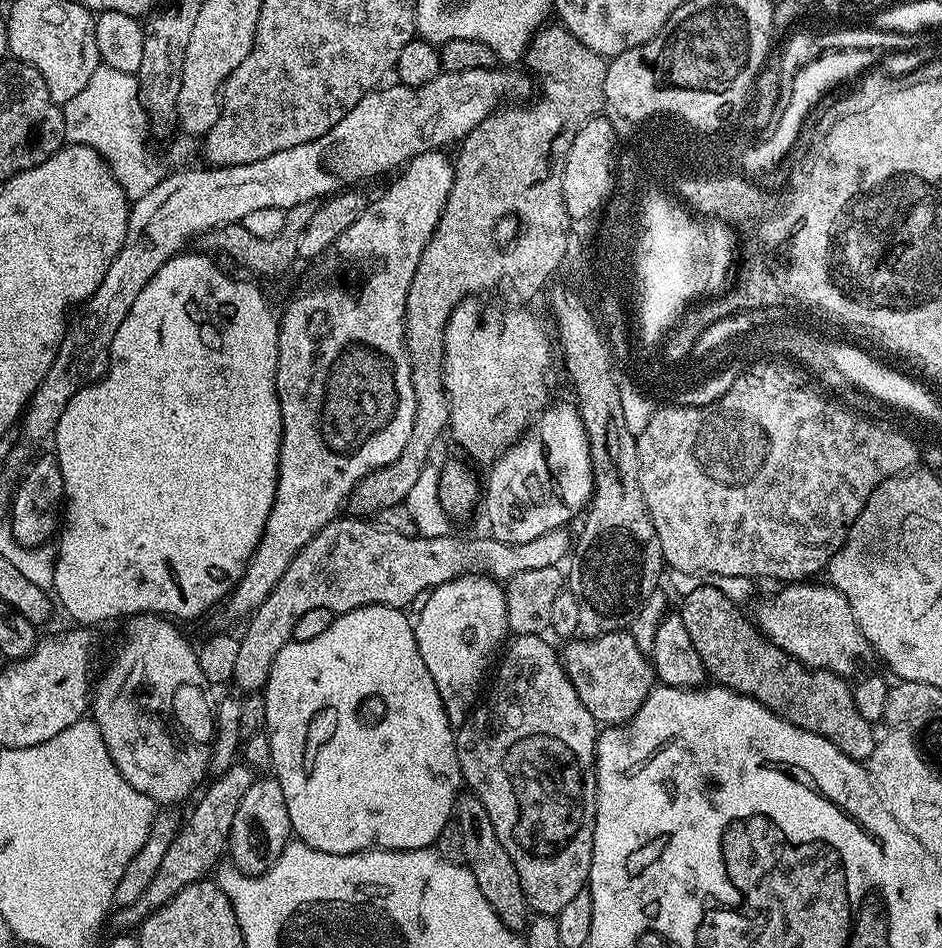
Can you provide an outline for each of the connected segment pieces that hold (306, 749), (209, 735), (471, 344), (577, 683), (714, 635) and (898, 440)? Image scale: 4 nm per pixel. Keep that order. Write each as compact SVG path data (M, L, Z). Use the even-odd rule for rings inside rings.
M371 604L370 606L355 608L349 612L339 613L330 622L330 630L326 630L323 634L318 634L318 638L313 640L292 640L286 646L282 646L282 650L278 650L278 654L274 658L274 666L270 666L270 674L268 675L267 682L264 683L262 695L265 700L264 728L266 733L268 732L266 743L272 751L271 767L273 769L276 768L276 772L274 771L275 779L280 781L282 794L286 794L286 810L290 810L290 822L292 823L295 839L301 844L310 845L314 850L322 850L330 854L350 854L351 852L367 852L372 849L390 852L409 852L419 848L432 848L442 828L446 826L448 821L453 819L456 801L462 792L462 777L460 767L458 766L458 754L456 753L456 734L454 726L446 718L446 710L442 706L442 698L438 698L438 686L434 686L434 678L430 678L430 670L426 670L426 662L422 662L422 654L418 654L418 642L416 641L416 629L413 621L411 619L407 620L404 615L405 613L401 609L392 608L388 604Z
M141 614L133 616L127 621L128 633L124 636L124 641L120 644L120 649L116 652L116 657L112 660L112 665L104 672L104 677L99 677L98 683L95 685L94 691L90 696L90 716L96 721L98 730L102 734L102 742L106 746L106 750L110 754L110 758L114 762L114 766L118 766L118 770L122 774L122 778L126 778L126 782L130 782L130 786L134 786L134 790L138 790L142 794L146 794L151 800L156 801L157 805L176 804L179 800L184 800L192 792L192 787L199 782L210 768L212 759L212 749L210 747L214 733L216 731L216 722L214 719L213 701L208 701L209 683L208 679L202 674L200 669L200 657L195 647L188 645L188 640L175 628L177 625L171 619L161 618L155 614Z
M469 298L459 304L450 314L444 327L444 393L448 396L448 427L452 432L452 440L464 452L472 452L472 456L483 466L491 465L494 457L504 449L516 443L524 435L533 419L544 411L548 400L548 367L552 364L552 352L548 349L548 340L540 329L540 324L528 312L503 312L496 304L483 304L483 299ZM464 400L472 403L472 416L464 416Z
M631 631L607 632L591 638L572 638L562 648L564 673L570 678L582 706L590 710L597 725L624 724L652 692L654 673L649 653L634 642Z
M701 582L698 590L683 596L679 603L678 611L690 633L690 642L694 642L698 658L702 658L705 673L711 679L713 676L719 687L752 696L786 722L826 738L850 758L867 762L878 732L872 729L873 721L858 714L852 697L853 685L845 677L821 668L808 668L802 661L793 660L786 650L767 640L755 623L740 613L741 605L726 598L715 583Z
M755 363L746 367L741 373L740 377L734 382L732 386L721 397L718 397L712 404L694 405L692 407L673 407L673 406L660 406L656 411L647 417L648 425L644 429L639 430L636 436L638 448L638 462L641 466L641 484L642 484L642 498L646 502L646 506L650 510L650 518L654 522L654 534L658 534L658 546L662 546L662 554L664 555L664 563L667 567L674 571L684 571L686 574L700 576L703 574L708 578L723 578L728 575L742 575L751 578L759 578L758 576L765 576L768 580L780 580L779 582L804 582L809 578L816 578L816 576L827 569L828 564L834 558L834 554L838 549L844 545L844 539L847 538L848 532L852 528L852 524L858 518L858 514L864 511L866 502L873 499L876 488L882 482L891 480L893 476L905 475L909 470L917 467L916 459L919 458L920 452L917 441L913 439L907 432L899 432L896 428L887 428L884 424L879 424L876 420L867 420L864 416L859 416L856 412L851 412L848 408L843 408L836 400L831 400L828 396L823 396L816 388L811 388L810 385L804 381L804 376L799 367L785 367L777 366L777 364L765 365L764 363Z

